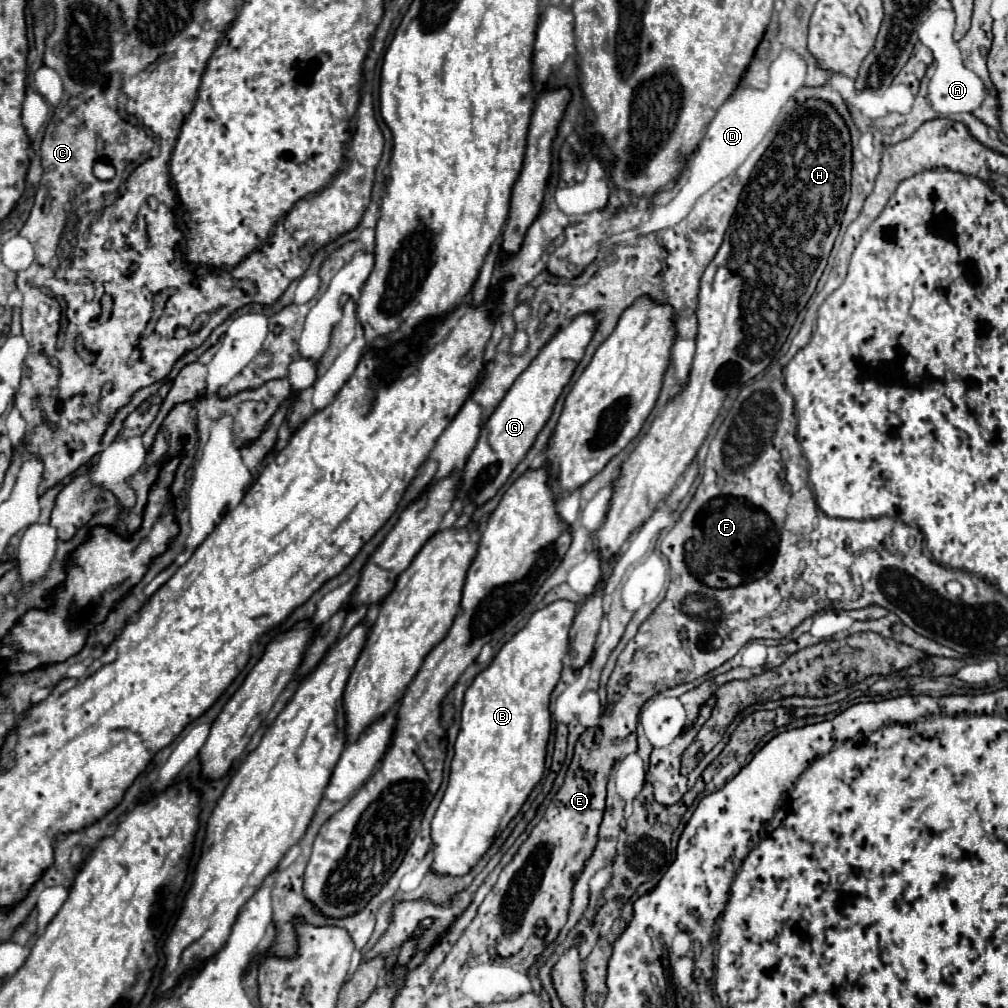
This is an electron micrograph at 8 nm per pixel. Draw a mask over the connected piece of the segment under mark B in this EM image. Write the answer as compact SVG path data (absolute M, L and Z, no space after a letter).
M564 599L538 609L466 689L448 787L432 821L434 871L468 873L540 781L550 737L550 695L560 681L574 615L576 605Z

